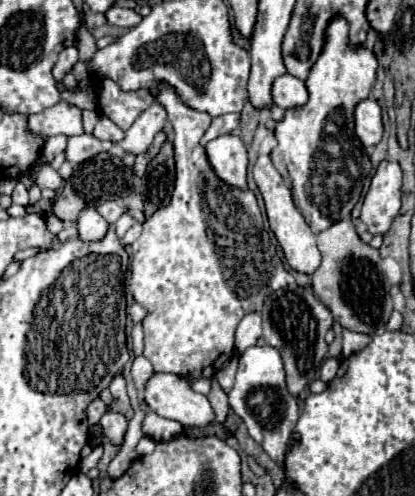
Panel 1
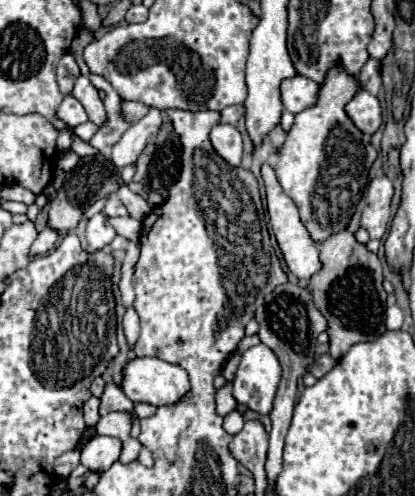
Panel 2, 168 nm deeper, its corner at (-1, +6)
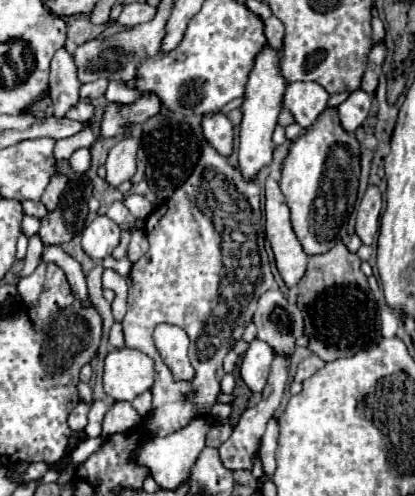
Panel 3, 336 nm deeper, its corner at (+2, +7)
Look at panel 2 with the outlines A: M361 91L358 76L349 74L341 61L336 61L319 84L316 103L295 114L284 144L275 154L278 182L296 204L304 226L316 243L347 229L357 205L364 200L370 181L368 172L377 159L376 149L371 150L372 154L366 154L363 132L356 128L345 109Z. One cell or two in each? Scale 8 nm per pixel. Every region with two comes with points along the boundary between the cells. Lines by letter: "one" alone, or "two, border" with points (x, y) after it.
A: one

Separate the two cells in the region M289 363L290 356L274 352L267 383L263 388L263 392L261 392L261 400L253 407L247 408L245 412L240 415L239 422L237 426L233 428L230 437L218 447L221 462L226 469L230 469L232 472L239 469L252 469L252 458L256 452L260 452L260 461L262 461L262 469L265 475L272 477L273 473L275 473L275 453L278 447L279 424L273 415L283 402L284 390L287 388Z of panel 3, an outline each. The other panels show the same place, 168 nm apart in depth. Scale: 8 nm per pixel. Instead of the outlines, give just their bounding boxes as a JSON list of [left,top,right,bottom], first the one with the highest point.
[[218,352,290,472],[260,418,279,477]]

